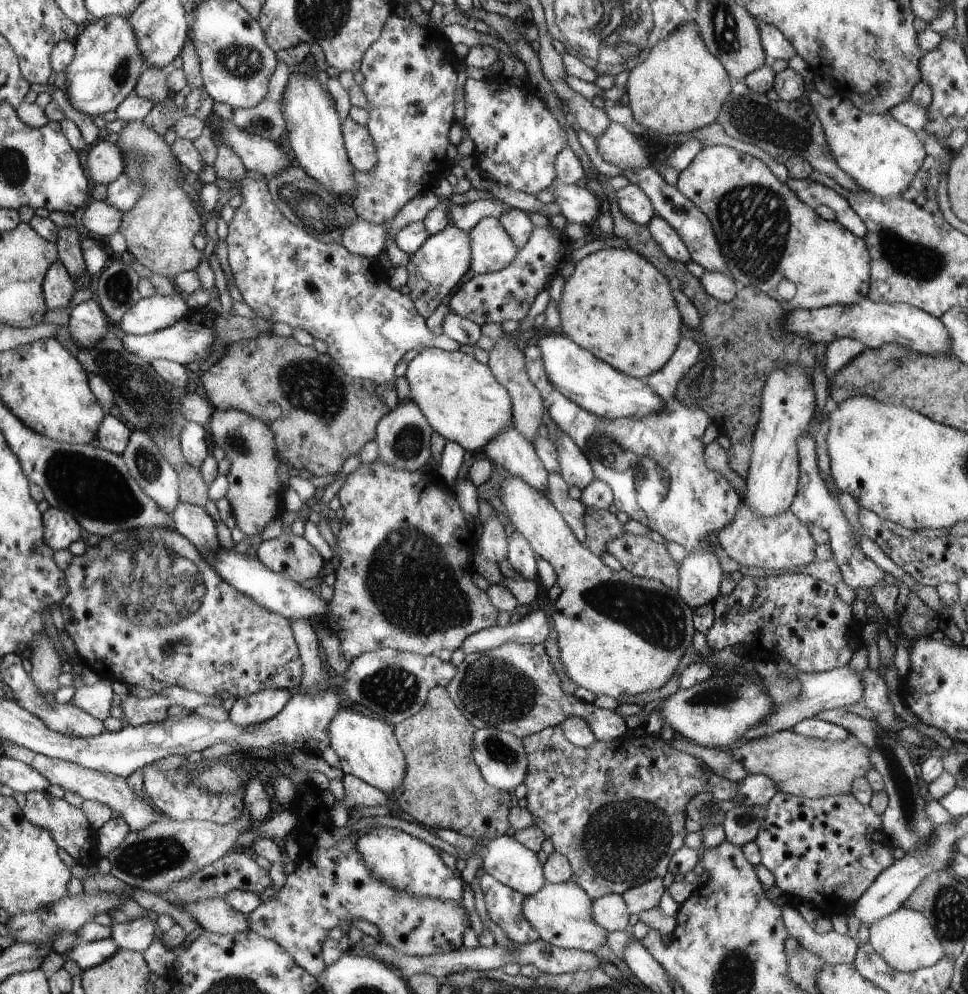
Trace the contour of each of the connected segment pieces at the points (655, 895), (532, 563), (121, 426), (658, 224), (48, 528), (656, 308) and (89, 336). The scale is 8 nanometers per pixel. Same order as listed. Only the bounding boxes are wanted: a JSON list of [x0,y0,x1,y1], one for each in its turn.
[[621,877,665,914],[507,534,538,581],[96,412,132,456],[647,216,690,263],[42,507,81,551],[557,247,683,379],[68,298,108,349]]

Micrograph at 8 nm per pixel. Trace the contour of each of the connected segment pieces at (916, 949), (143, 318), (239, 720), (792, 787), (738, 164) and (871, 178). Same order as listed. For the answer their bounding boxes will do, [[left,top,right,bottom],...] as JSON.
[[868,906,945,973],[118,291,189,335],[229,689,290,727],[730,731,873,799],[676,145,870,310],[809,91,927,197]]

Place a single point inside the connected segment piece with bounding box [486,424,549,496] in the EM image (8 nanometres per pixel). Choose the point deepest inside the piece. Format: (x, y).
(510, 450)

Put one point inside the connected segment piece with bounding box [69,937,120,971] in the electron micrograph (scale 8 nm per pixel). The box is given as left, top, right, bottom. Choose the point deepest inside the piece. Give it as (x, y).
(86, 955)

